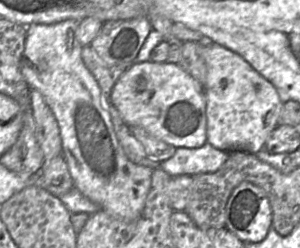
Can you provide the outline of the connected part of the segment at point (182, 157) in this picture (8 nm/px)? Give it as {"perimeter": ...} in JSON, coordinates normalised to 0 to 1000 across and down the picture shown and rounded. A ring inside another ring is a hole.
{"perimeter":[[[683,577],[667,597],[590,597],[570,637],[533,657],[530,677],[570,714],[717,698],[737,677],[757,633],[760,613]]]}

